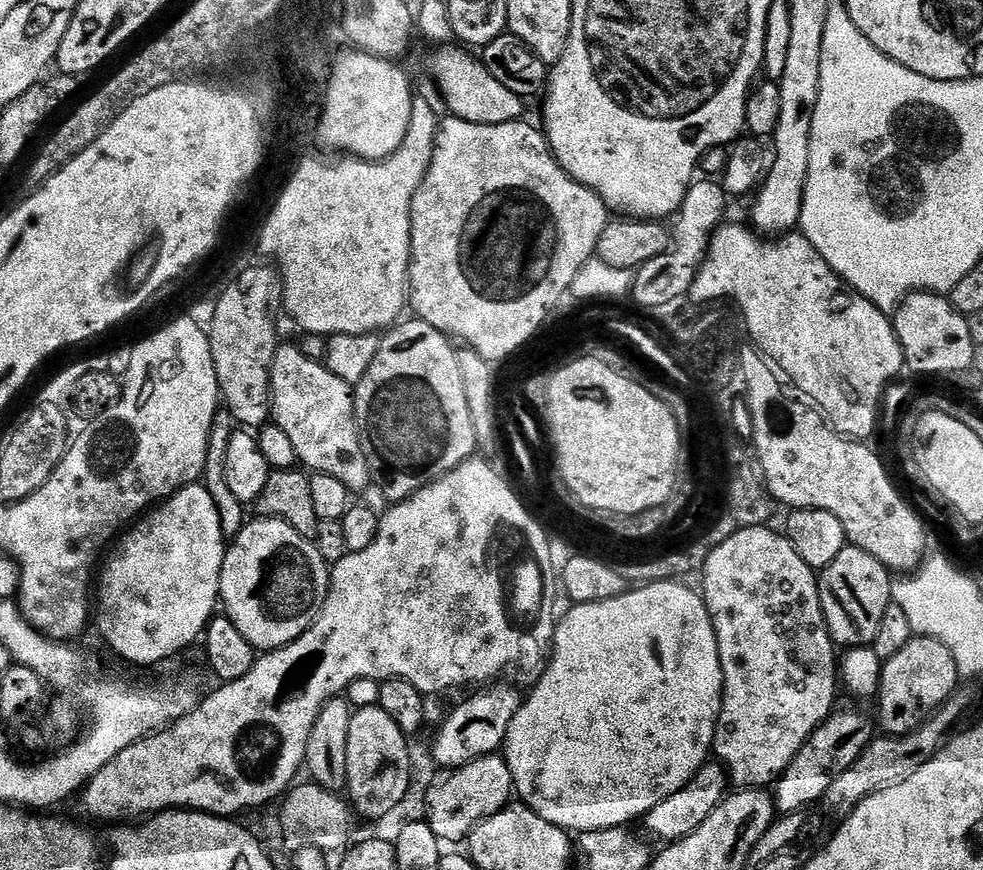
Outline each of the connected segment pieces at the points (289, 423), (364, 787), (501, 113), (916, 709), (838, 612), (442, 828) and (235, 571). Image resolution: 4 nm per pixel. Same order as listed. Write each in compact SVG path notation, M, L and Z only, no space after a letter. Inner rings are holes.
M281 343L274 354L271 419L286 430L297 461L305 469L338 478L352 494L367 486L370 465L362 454L360 436L356 433L353 385L336 377L321 361L302 354L295 343Z
M365 706L353 711L350 718L350 738L346 741L346 796L357 817L365 816L369 822L375 822L410 796L408 787L412 784L412 772L408 769L408 744L409 737L396 729L386 710L378 706Z
M440 46L435 49L437 52L432 56L432 73L430 73L431 79L444 96L451 115L475 124L501 124L521 119L525 115L523 113L525 97L502 86L502 83L490 74L490 70L480 58L471 56L473 55L471 51L460 46L452 47Z
M913 635L909 643L898 651L898 654L894 654L889 660L883 661L880 670L880 690L878 693L878 701L880 700L879 727L881 724L884 727L881 729L890 736L910 734L919 724L924 723L933 712L939 710L951 698L960 683L961 679L958 670L955 668L954 657L946 646L942 642L936 641L933 637Z
M847 547L830 562L828 568L819 573L820 581L820 601L822 602L822 614L826 618L828 632L832 635L833 644L841 649L866 648L875 642L875 635L878 633L878 626L882 621L882 616L886 612L888 604L892 601L893 573L874 554L866 554L866 550L861 548Z
M503 755L483 756L461 768L449 768L435 773L426 795L426 821L441 842L463 841L486 818L498 814L513 799L514 789L510 766Z
M267 518L249 519L237 536L227 545L222 574L220 575L220 600L223 611L242 630L245 638L257 650L284 648L312 626L324 596L328 593L330 566L318 554L315 543L309 537L298 534L286 522Z

